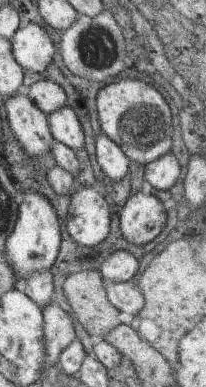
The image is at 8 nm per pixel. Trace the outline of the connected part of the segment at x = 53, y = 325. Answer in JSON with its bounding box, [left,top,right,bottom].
[43,301,75,369]

